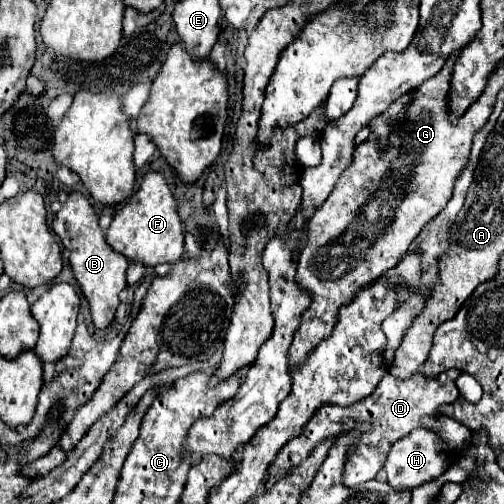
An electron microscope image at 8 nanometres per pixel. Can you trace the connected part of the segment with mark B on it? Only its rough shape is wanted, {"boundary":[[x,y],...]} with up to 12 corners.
{"boundary":[[70,192],[52,228],[106,328],[128,258],[106,242],[88,196]]}

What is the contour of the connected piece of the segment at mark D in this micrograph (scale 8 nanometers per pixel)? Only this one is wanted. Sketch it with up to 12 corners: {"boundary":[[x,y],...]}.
{"boundary":[[458,370],[386,374],[364,400],[322,404],[270,466],[284,476],[328,436],[360,432],[344,484],[460,398]]}

